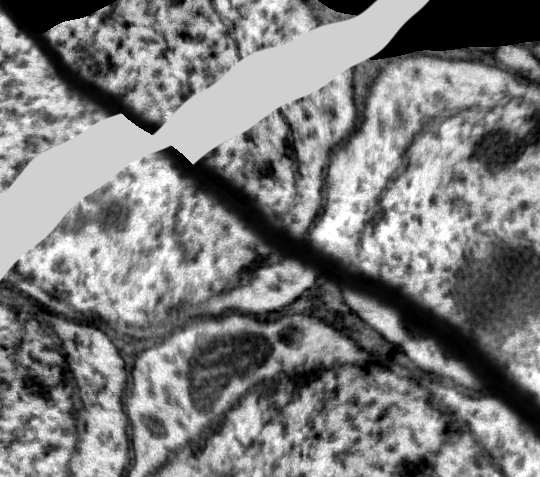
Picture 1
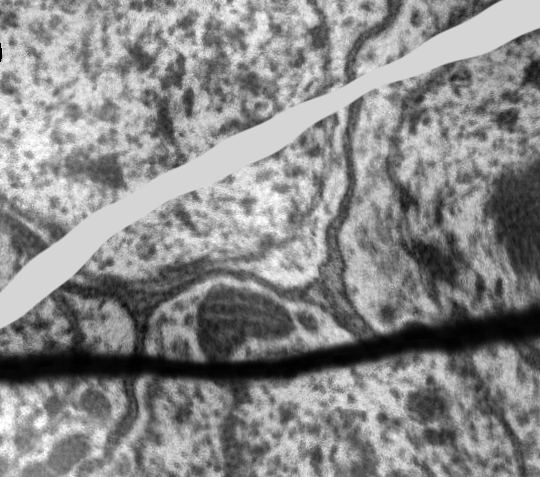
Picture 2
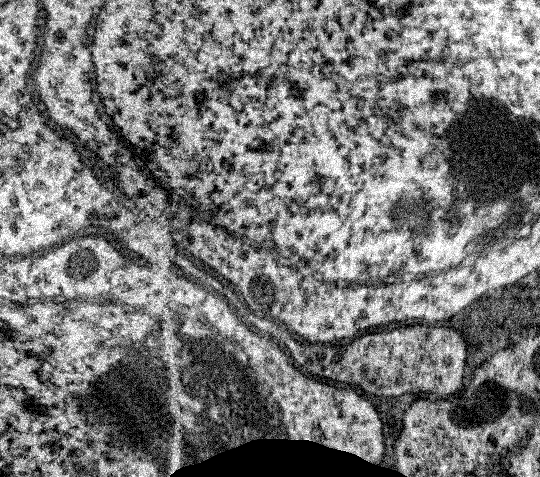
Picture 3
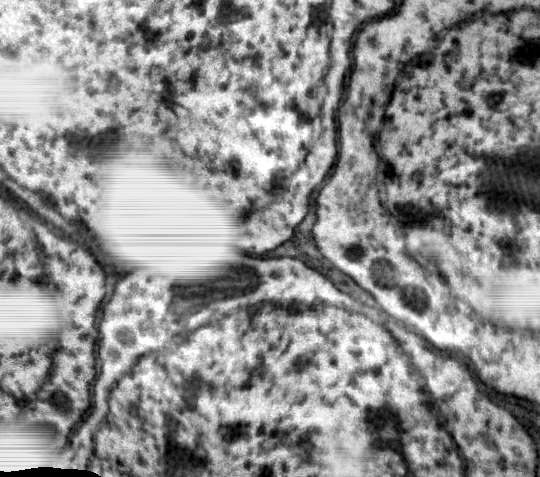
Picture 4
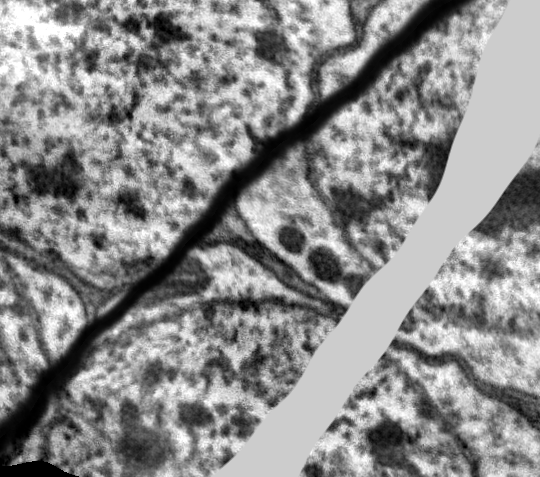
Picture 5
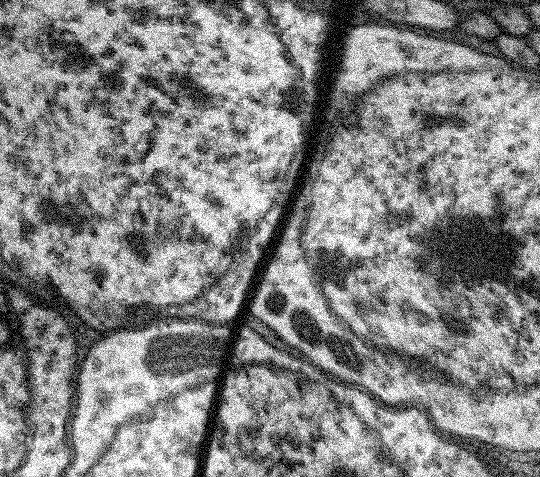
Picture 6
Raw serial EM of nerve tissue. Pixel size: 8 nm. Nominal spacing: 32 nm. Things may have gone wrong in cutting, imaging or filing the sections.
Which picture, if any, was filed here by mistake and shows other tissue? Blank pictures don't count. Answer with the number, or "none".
3

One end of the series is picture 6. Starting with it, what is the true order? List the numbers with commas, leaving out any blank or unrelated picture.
6, 5, 4, 2, 1

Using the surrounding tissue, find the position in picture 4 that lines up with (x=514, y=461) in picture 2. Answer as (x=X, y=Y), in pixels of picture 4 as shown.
(x=458, y=475)

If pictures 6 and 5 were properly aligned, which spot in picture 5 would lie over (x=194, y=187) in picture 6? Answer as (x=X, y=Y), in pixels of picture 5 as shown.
(x=182, y=140)

